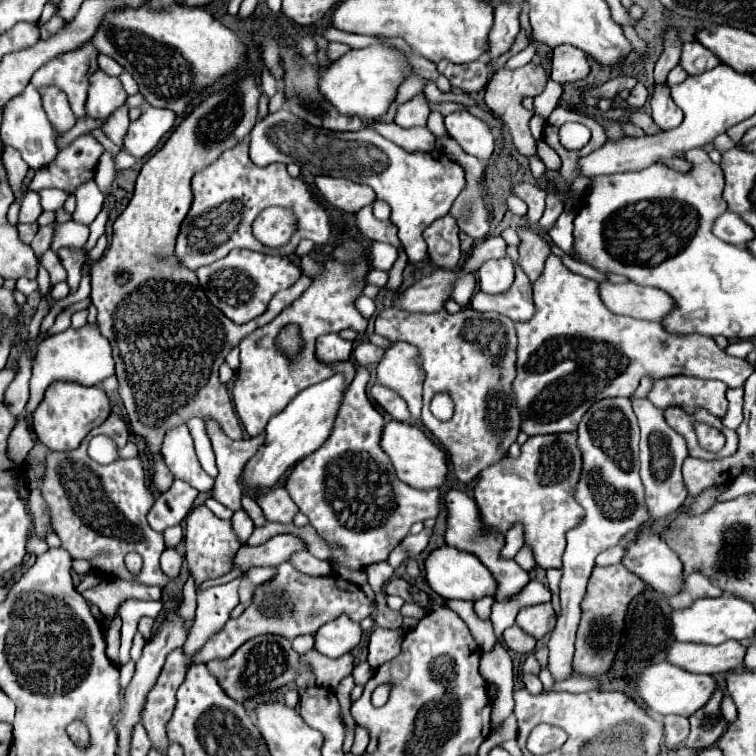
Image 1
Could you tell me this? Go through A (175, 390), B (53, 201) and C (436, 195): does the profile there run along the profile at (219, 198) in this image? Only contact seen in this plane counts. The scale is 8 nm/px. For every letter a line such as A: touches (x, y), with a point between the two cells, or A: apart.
A: touches (192, 199)
B: apart
C: touches (255, 163)

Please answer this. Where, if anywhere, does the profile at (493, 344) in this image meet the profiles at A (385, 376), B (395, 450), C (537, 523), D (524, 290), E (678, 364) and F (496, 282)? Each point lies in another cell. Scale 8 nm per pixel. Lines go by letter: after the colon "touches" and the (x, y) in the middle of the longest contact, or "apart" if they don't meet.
A: touches (422, 370)
B: touches (434, 440)
C: touches (489, 466)
D: touches (492, 312)
E: touches (514, 377)
F: apart

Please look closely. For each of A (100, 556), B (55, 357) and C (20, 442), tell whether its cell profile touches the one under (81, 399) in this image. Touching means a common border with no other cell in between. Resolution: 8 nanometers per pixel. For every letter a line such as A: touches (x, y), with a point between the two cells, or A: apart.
A: touches (84, 437)
B: touches (56, 381)
C: touches (31, 430)

